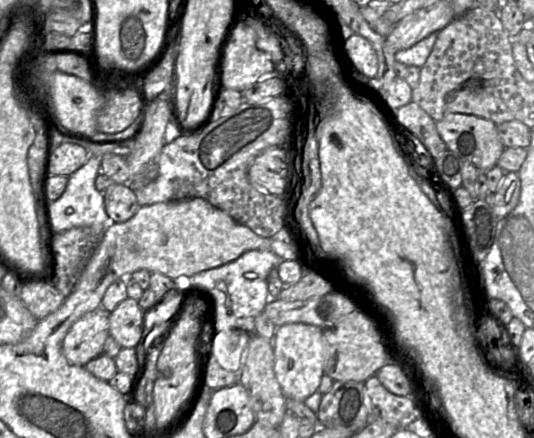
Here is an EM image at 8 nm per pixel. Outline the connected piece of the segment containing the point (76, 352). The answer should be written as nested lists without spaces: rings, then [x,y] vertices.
[[[100,307],[86,313],[70,327],[62,342],[62,352],[71,364],[84,367],[101,354],[110,336],[110,313]]]

